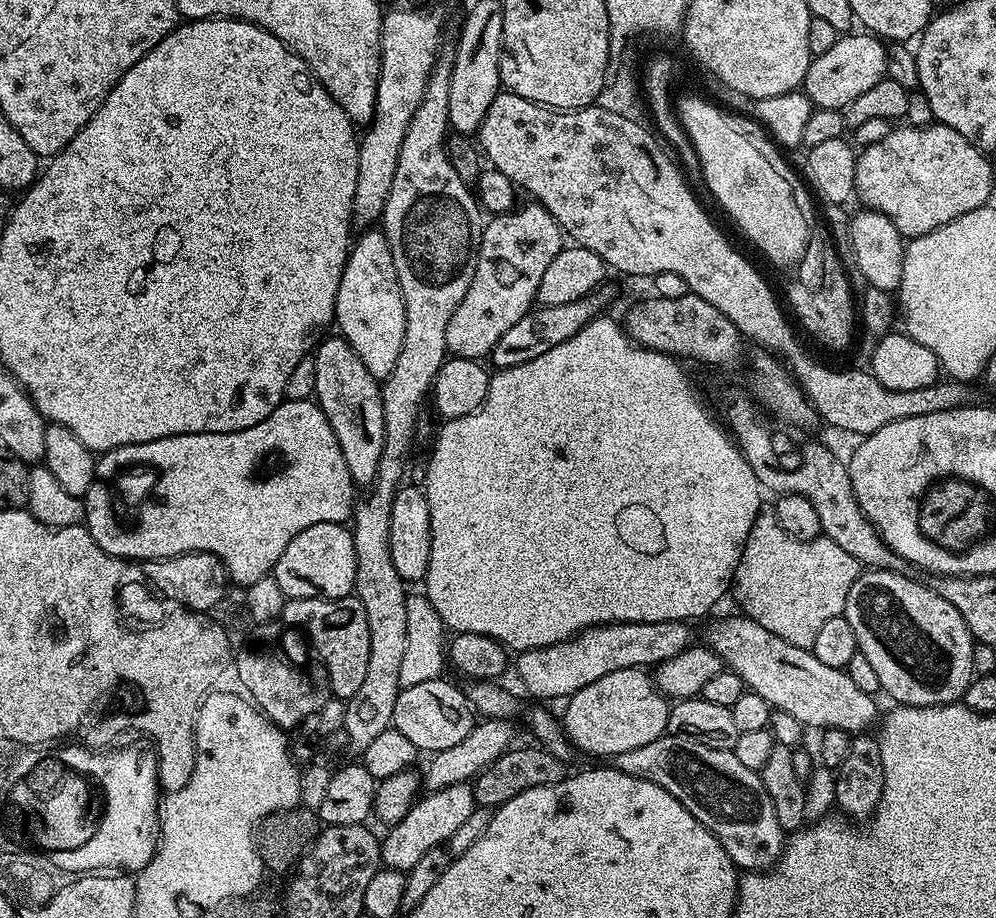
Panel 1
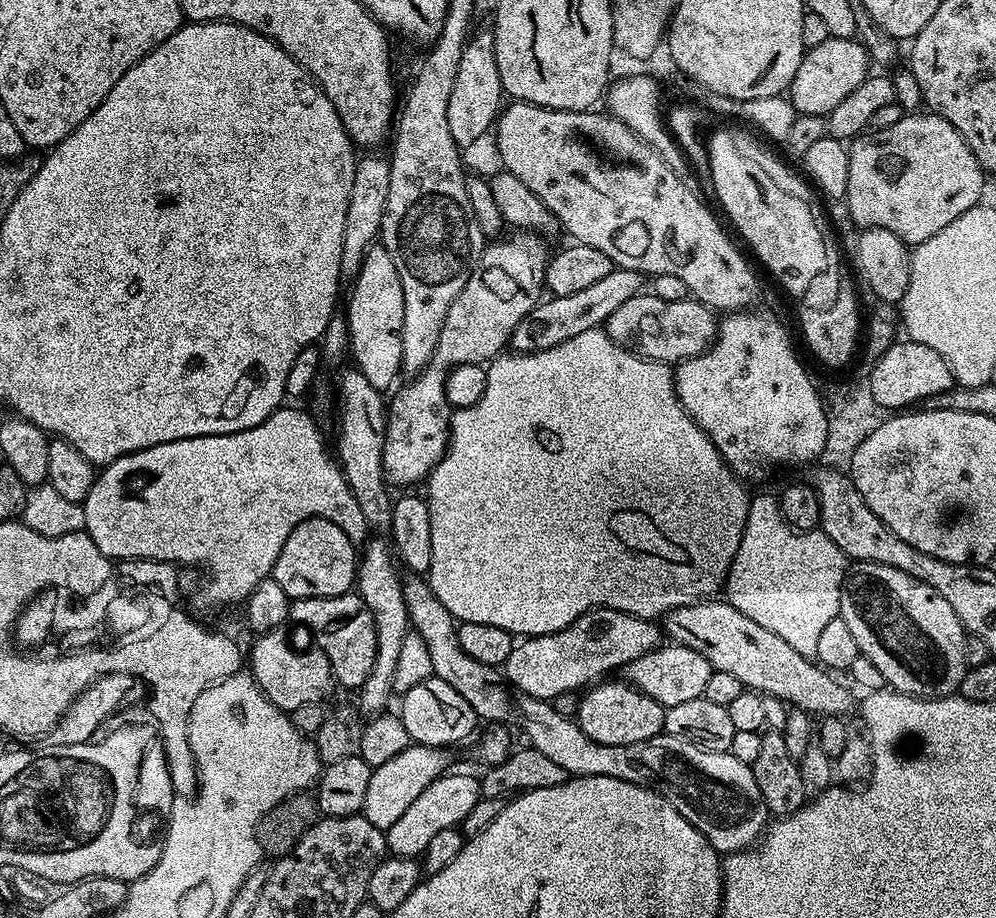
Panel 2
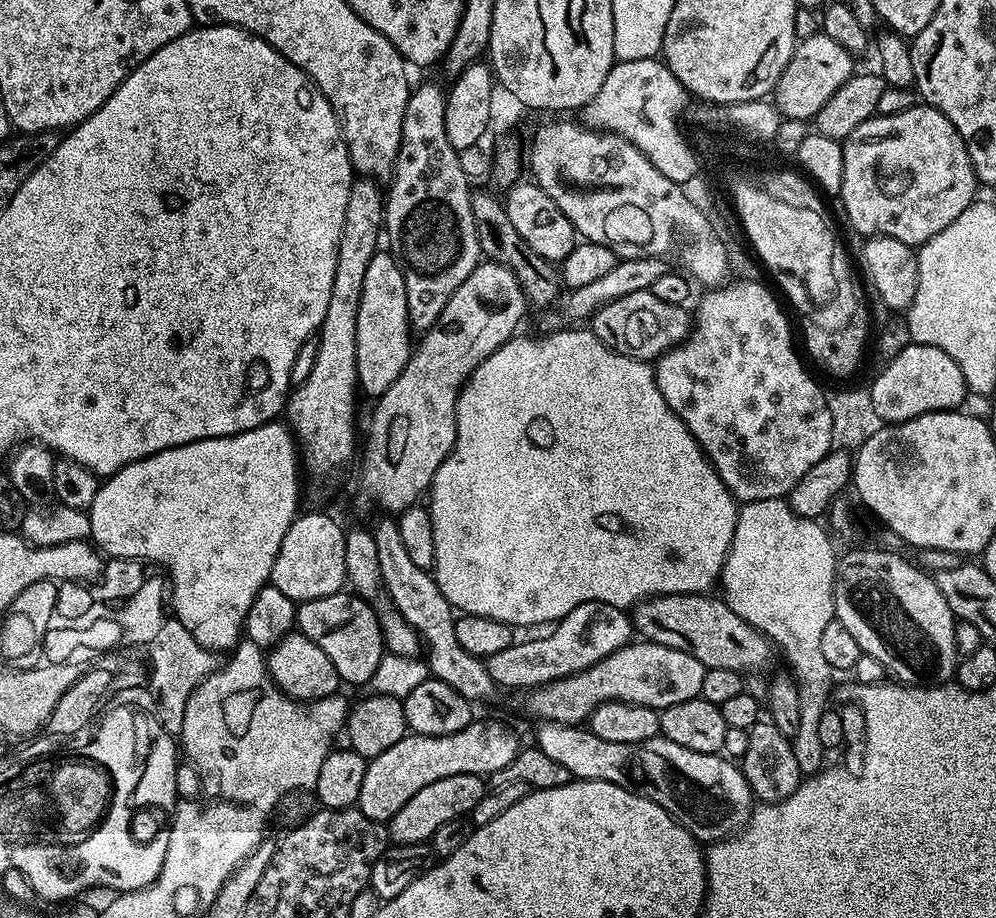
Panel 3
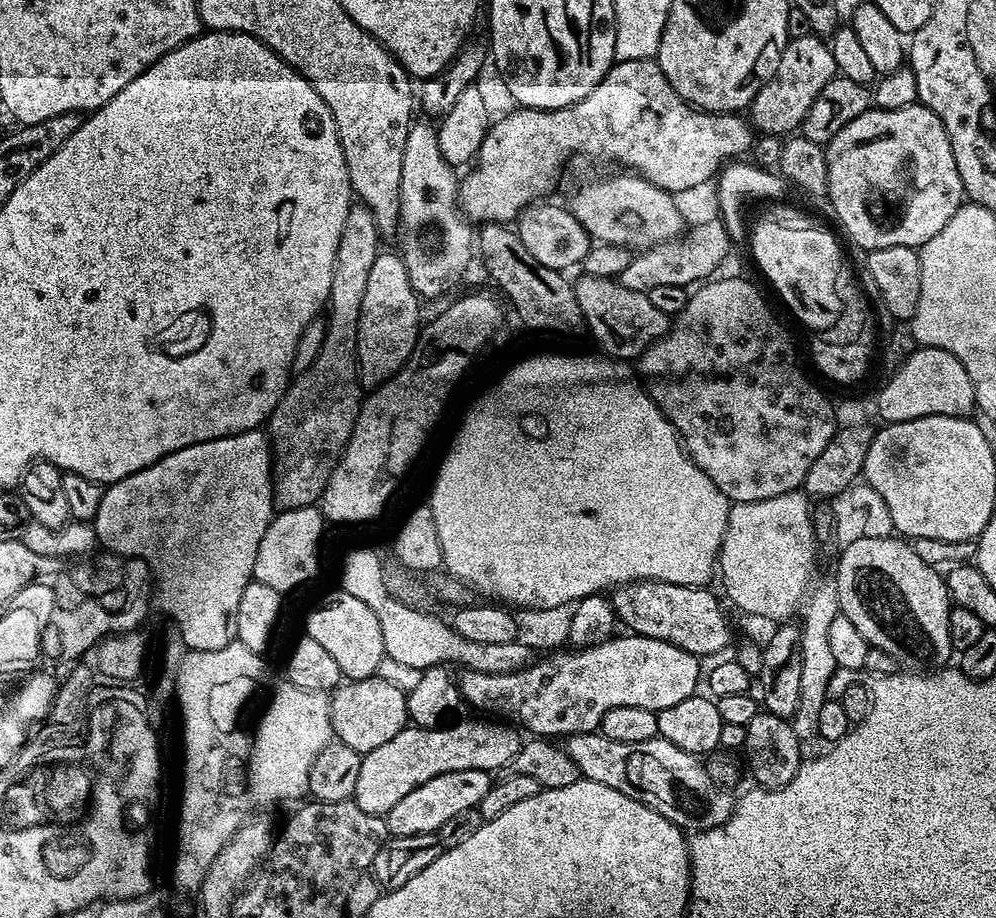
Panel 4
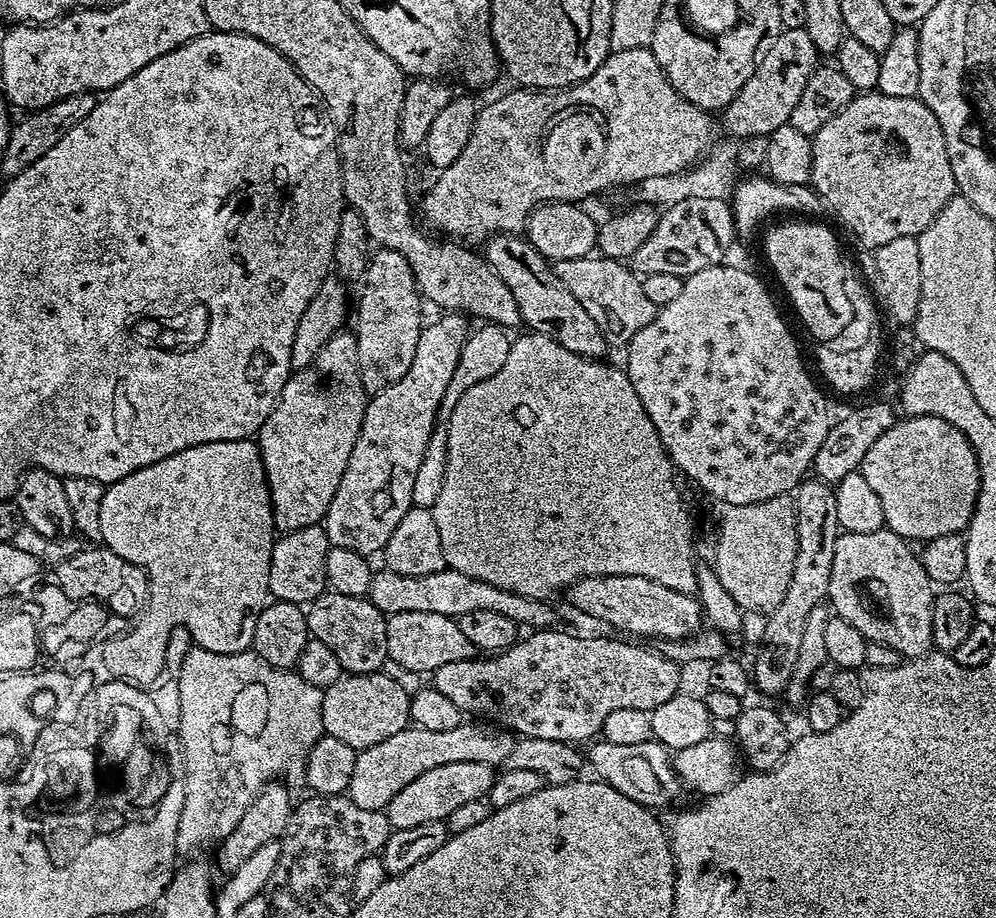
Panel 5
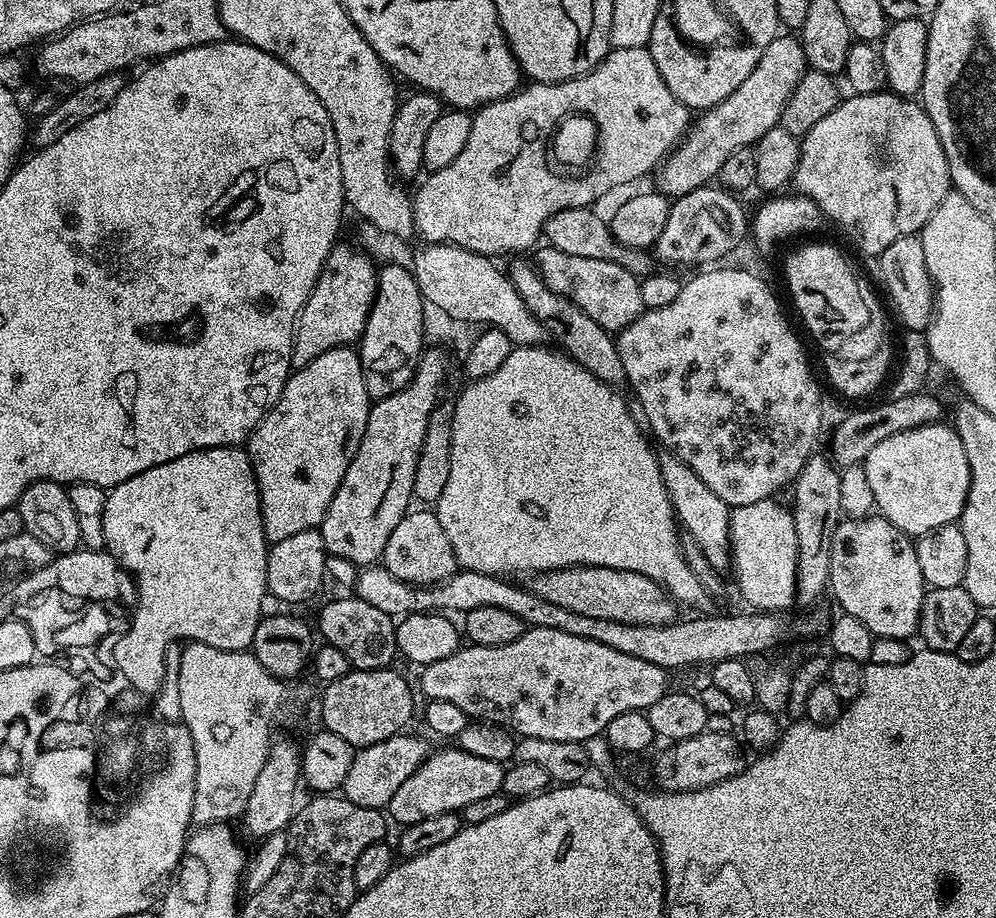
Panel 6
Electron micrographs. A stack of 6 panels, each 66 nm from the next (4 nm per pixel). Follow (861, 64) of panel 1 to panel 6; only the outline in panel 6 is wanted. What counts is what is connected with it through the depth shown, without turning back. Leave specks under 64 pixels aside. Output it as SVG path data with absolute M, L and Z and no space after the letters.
M792 34L776 35L774 42L764 48L755 65L749 68L746 82L742 82L742 86L738 86L730 98L722 98L722 102L713 108L703 109L697 115L700 117L691 121L684 139L655 173L654 180L659 191L675 198L709 185L718 176L720 167L730 154L743 147L755 146L766 130L779 125L782 110L790 94L794 94L794 86L798 86L805 70L804 51L799 39Z

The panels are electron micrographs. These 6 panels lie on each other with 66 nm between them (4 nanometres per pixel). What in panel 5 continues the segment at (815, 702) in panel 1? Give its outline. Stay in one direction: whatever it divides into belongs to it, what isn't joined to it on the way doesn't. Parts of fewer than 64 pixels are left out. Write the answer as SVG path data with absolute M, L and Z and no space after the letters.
M587 576L577 580L571 588L567 589L566 597L584 616L592 620L601 620L612 628L617 628L617 633L627 634L632 638L652 636L657 640L681 640L686 636L693 636L702 628L702 609L700 601L695 595L687 596L678 590L670 590L670 586L662 586L662 582L654 582L650 578L641 576Z

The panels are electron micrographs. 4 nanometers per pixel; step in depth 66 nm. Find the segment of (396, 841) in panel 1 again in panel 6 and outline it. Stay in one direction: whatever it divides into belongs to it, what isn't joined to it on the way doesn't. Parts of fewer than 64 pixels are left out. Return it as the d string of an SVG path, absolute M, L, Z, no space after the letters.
M459 746L436 748L395 791L387 804L387 815L403 826L434 818L434 814L459 813L470 802L500 791L504 769L503 763L470 754Z

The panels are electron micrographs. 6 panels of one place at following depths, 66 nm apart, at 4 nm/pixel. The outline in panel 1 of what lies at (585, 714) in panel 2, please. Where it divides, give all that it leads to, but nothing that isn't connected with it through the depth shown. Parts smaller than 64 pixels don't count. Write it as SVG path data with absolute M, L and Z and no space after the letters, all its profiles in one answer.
M642 668L614 670L590 686L582 686L563 705L562 727L577 753L615 758L626 750L647 746L668 730L669 701L656 689L653 677Z

